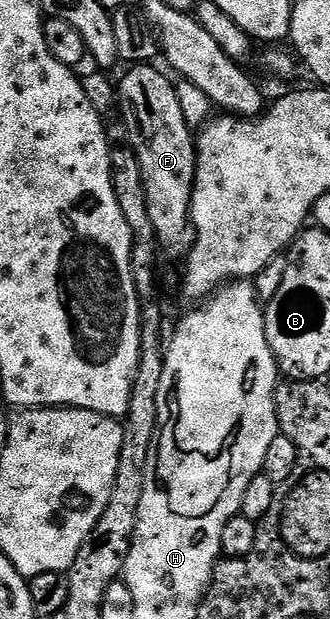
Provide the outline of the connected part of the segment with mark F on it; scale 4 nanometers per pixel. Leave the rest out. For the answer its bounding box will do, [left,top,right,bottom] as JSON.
[117,65,197,256]

